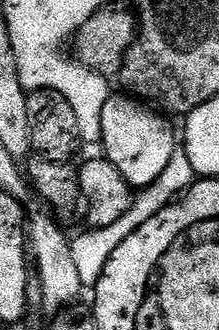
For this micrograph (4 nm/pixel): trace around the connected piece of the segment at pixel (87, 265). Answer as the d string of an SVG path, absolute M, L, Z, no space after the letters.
M176 150L169 166L165 166L165 174L161 174L161 178L157 178L157 182L153 182L150 188L142 189L134 197L131 208L125 210L124 216L117 218L117 222L113 222L113 226L83 230L79 237L74 237L71 240L73 262L77 266L77 275L81 277L84 289L94 289L95 285L99 283L109 258L113 258L113 250L117 250L117 246L121 246L121 242L125 242L125 238L129 238L129 234L133 234L138 228L145 226L145 222L149 222L149 218L161 214L161 210L165 210L180 199L191 185L196 183L196 180L197 174L189 162L186 151Z

